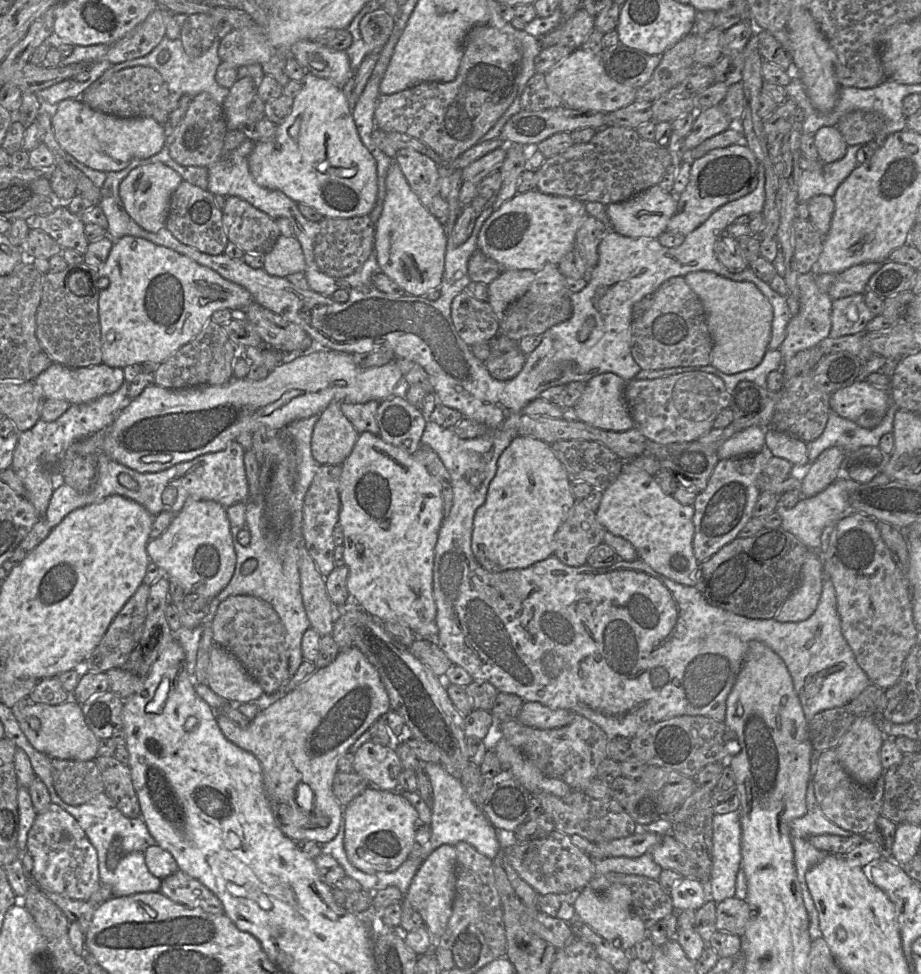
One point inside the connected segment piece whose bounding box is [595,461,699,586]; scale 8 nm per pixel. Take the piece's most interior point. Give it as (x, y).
(634, 507)

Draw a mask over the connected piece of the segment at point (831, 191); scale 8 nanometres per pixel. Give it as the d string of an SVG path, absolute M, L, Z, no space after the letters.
M862 144L848 145L842 159L831 163L822 162L819 169L803 170L798 183L798 203L807 202L820 194L833 197L838 186L858 166L856 154L862 146Z

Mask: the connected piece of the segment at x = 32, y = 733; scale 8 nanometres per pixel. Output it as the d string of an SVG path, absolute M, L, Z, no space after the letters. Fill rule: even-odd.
M72 696L59 705L34 703L25 707L16 719L30 744L50 758L87 761L97 757L100 740L88 727L81 705Z

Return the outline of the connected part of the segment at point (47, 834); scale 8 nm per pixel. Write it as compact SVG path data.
M54 803L36 815L28 833L27 851L34 862L31 879L42 890L74 900L89 900L101 885L97 850L77 820Z

